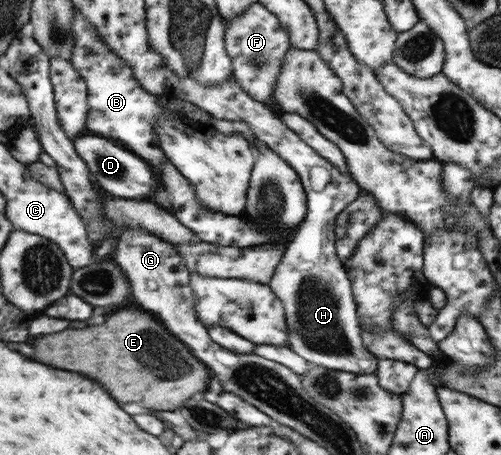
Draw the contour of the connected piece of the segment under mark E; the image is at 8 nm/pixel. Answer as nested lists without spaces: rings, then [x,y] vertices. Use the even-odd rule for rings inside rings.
[[[133,309],[119,311],[115,315],[109,315],[103,325],[83,327],[79,331],[65,329],[61,333],[37,339],[31,359],[37,359],[39,363],[49,363],[57,369],[77,371],[89,379],[95,379],[97,383],[101,383],[101,387],[105,387],[105,391],[109,389],[109,395],[113,395],[117,403],[143,401],[149,397],[151,405],[147,405],[147,409],[173,411],[179,409],[185,399],[201,395],[205,379],[213,373],[208,368],[205,369],[206,365],[201,365],[187,351],[187,347],[157,321],[159,320],[151,313],[141,313]],[[157,397],[161,399],[161,403],[153,405]]]

